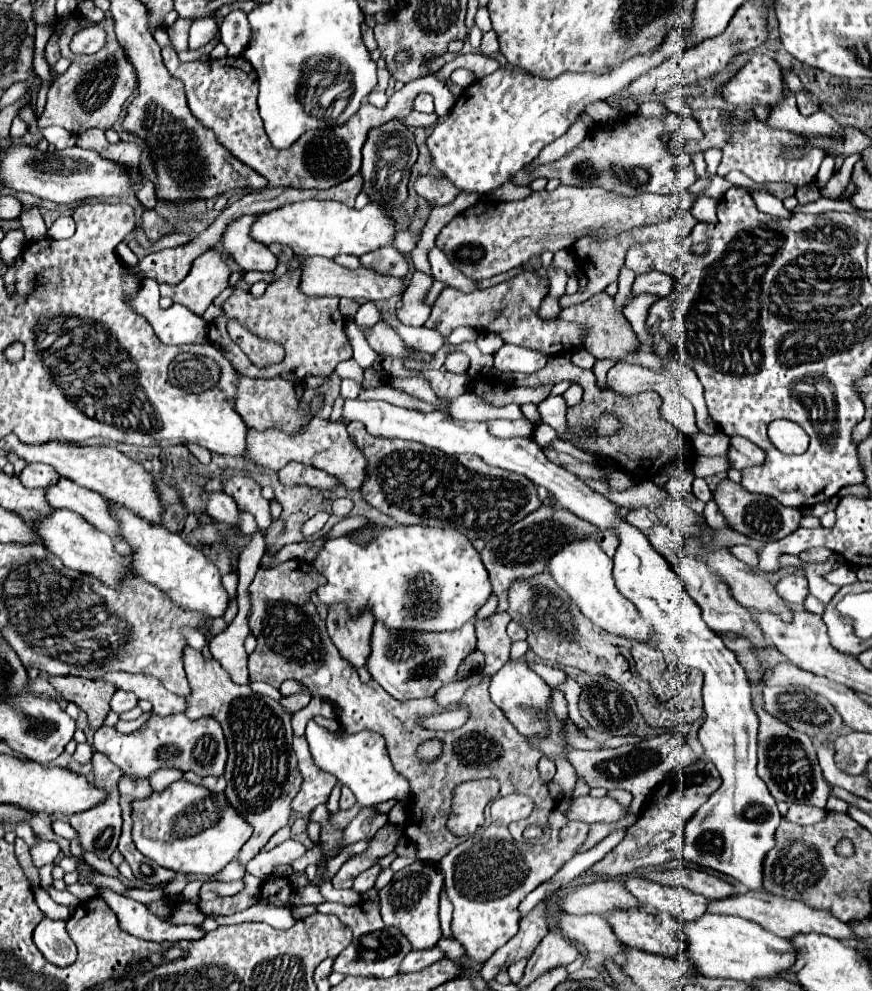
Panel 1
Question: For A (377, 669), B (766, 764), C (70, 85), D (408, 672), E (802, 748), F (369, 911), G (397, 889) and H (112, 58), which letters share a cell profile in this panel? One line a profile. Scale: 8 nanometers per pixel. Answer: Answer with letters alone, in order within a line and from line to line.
A D
B E
C H
F
G

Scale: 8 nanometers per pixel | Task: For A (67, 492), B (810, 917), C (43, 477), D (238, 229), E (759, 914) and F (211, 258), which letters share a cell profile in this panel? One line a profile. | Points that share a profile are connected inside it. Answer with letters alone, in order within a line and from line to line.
A
B E
C
D
F

